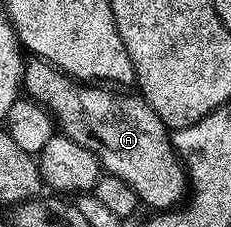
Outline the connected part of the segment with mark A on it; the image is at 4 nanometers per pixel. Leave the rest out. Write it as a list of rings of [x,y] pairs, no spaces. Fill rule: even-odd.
[[[31,59],[31,62],[28,60],[26,64],[22,66],[21,85],[25,90],[26,96],[30,97],[32,101],[36,101],[38,105],[43,106],[43,108],[47,110],[52,121],[57,126],[58,132],[62,134],[62,136],[73,139],[73,143],[77,143],[80,147],[85,147],[85,151],[89,151],[93,154],[99,161],[100,166],[102,166],[110,176],[116,177],[117,179],[125,179],[125,183],[129,183],[129,187],[133,187],[133,191],[138,195],[140,202],[142,202],[144,206],[148,205],[148,207],[151,208],[151,211],[166,211],[180,204],[185,193],[184,166],[181,164],[179,157],[175,153],[174,147],[171,146],[171,133],[167,126],[164,125],[162,119],[159,118],[157,111],[153,111],[153,107],[149,107],[149,103],[138,92],[132,91],[132,93],[127,93],[131,91],[119,91],[123,93],[114,93],[114,91],[111,90],[114,88],[104,87],[99,83],[81,82],[69,76],[67,73],[63,73],[57,66],[52,65],[51,62],[42,59]]]

